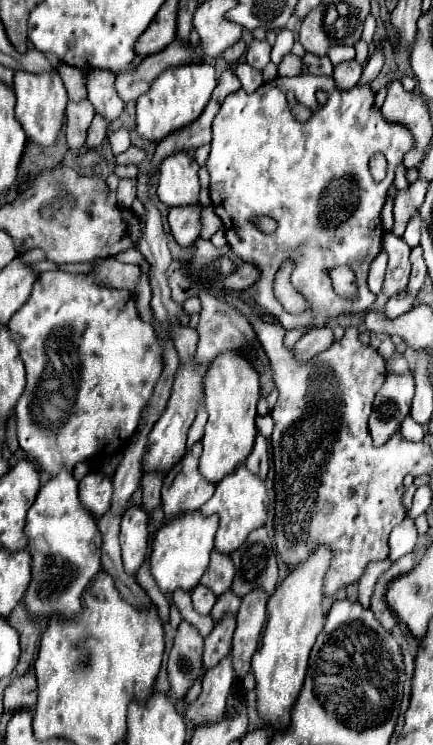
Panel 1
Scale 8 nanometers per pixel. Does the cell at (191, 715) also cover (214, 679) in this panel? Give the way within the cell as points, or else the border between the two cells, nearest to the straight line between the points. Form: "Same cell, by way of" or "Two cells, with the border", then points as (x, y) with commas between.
Same cell, by way of (197, 714), (212, 697)

